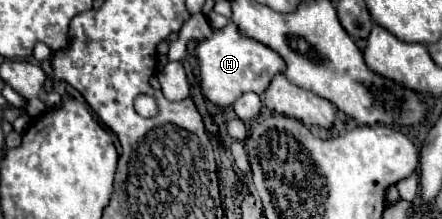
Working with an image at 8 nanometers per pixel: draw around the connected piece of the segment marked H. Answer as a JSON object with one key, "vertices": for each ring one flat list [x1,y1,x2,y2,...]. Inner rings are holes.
{"vertices":[[233,21,225,29,213,31,211,39,199,41,195,53,201,69,203,95,209,101,213,101,219,109,233,105,235,99,239,99,247,91,261,95,275,75,285,73,283,57,279,57,279,53,275,53,271,47,247,35,241,35,241,31]]}

